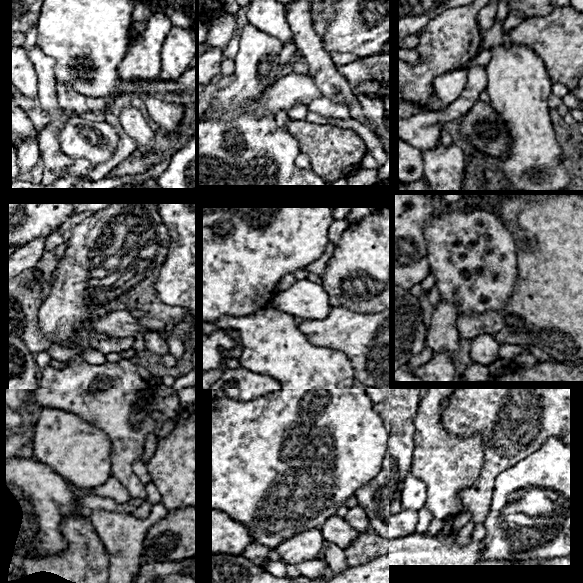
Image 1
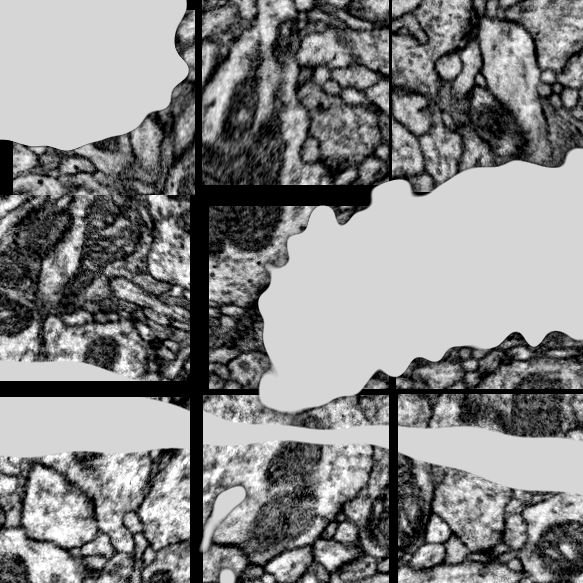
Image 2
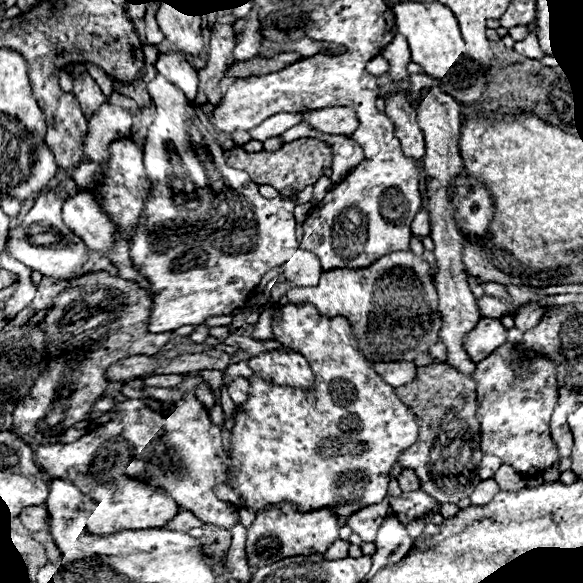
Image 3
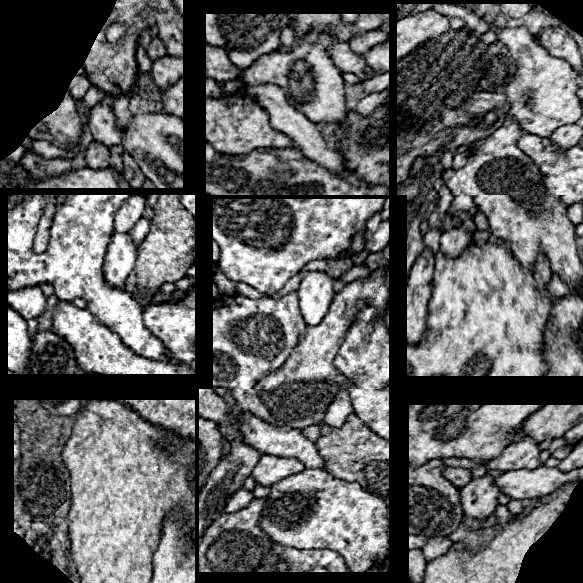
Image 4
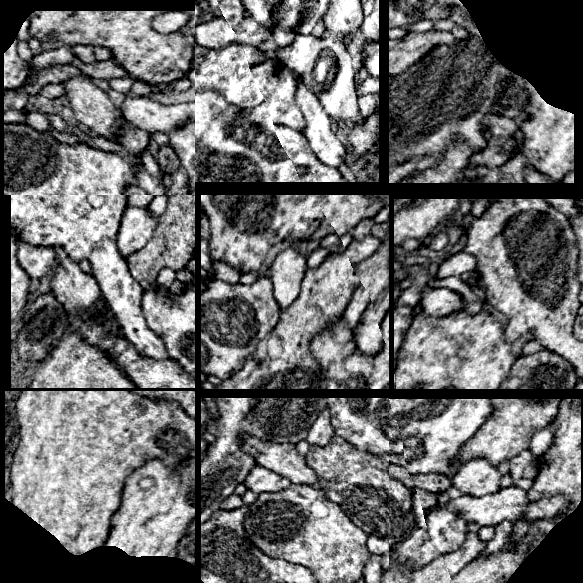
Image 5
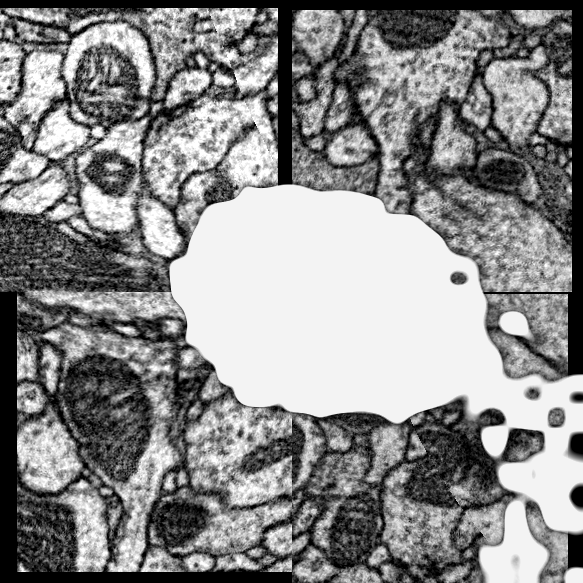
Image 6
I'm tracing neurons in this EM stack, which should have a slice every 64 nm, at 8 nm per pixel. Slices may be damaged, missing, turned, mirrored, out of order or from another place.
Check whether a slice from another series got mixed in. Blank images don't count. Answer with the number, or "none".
none

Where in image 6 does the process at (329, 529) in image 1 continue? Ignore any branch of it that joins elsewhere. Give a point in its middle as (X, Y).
(311, 568)

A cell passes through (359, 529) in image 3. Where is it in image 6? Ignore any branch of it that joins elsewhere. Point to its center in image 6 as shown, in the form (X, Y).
(282, 540)

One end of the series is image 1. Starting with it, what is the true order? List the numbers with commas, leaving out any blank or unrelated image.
1, 2, 3, 4, 5, 6

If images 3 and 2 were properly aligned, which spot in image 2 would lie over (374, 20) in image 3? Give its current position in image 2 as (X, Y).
(457, 20)

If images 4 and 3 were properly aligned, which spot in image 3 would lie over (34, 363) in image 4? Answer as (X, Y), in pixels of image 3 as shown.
(468, 59)

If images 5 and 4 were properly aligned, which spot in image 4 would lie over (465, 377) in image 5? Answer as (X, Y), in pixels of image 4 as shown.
(501, 339)

